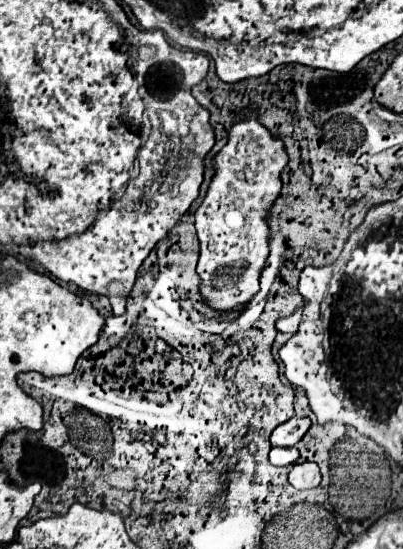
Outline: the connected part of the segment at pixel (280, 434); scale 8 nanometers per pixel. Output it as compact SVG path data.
M291 417L289 421L281 423L273 435L271 435L271 445L277 447L291 447L297 445L301 441L301 437L307 433L307 429L311 427L311 419L309 417Z

